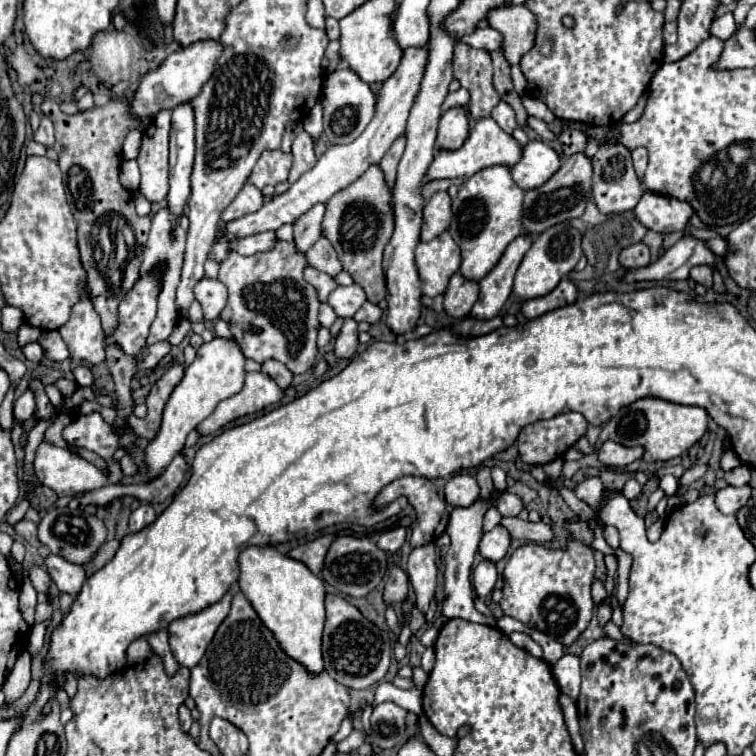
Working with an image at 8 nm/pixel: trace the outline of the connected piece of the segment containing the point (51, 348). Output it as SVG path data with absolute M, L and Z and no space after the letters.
M48 331L48 333L42 333L40 337L38 337L38 343L42 345L42 349L44 349L44 355L50 359L50 361L64 361L64 359L68 359L68 347L66 347L66 343L64 343L64 339L60 337L60 333L58 331Z

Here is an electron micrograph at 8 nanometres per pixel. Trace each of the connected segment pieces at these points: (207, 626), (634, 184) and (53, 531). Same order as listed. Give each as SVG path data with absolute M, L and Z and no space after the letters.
M226 593L218 603L210 605L198 613L174 619L168 625L170 651L180 667L192 669L194 665L200 663L220 621L224 621L224 617L228 615L230 599L232 599L232 595Z
M620 143L600 147L592 159L592 171L594 171L592 195L594 195L594 203L598 205L598 209L602 213L622 213L622 211L630 211L636 207L644 189L642 189L642 183L638 181L638 177L634 173L632 157L630 157L628 149L624 149Z
M52 507L46 511L46 515L42 517L42 521L38 525L38 539L54 555L60 555L72 563L82 565L82 563L88 563L92 559L92 555L96 553L96 549L106 541L106 527L96 515L88 515L78 509L70 511L68 507L64 507L64 509Z

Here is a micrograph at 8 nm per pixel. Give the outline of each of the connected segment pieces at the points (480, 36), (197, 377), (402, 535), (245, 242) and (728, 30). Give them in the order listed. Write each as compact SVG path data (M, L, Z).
M480 27L470 35L462 35L460 41L474 49L484 49L484 51L500 49L500 33L496 33L494 29L488 29L488 27Z
M214 337L210 343L204 343L198 349L196 359L192 361L192 365L186 367L182 381L174 387L174 391L164 407L162 427L160 427L158 435L144 449L148 481L154 481L160 473L164 473L164 469L170 465L170 461L182 451L188 433L200 421L204 421L216 409L216 405L220 401L236 395L244 387L244 377L246 377L244 361L246 361L246 357L240 353L240 345L236 345L234 339L228 341L228 339Z
M396 527L396 529L390 529L386 533L382 533L376 541L376 545L382 549L382 551L390 551L390 553L396 553L406 541L406 529L404 527Z
M266 231L266 233L256 233L252 237L244 237L240 241L232 243L232 249L244 257L254 255L254 253L262 253L262 251L270 251L276 245L276 233L274 231Z
M726 13L726 15L722 15L722 17L718 17L718 19L712 21L710 35L724 41L724 37L730 37L734 33L734 29L736 29L734 17L732 17L732 13Z

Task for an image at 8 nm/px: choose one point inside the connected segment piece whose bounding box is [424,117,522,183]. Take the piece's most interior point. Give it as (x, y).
(487, 145)

